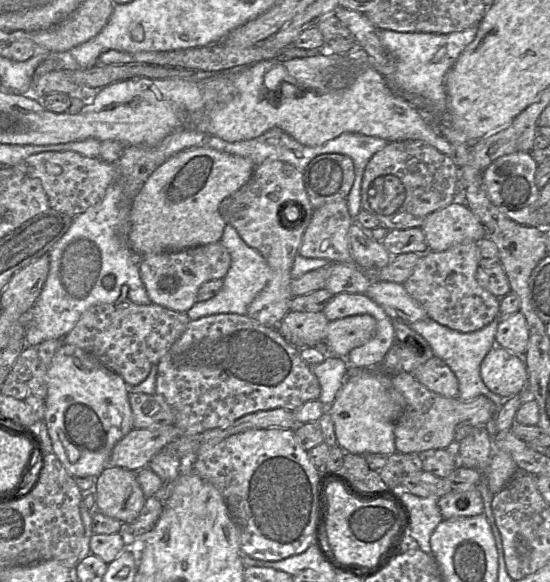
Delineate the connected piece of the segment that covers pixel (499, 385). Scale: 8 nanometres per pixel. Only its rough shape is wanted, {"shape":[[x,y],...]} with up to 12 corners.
{"shape":[[494,346],[481,363],[487,388],[504,400],[528,380],[523,356]]}

